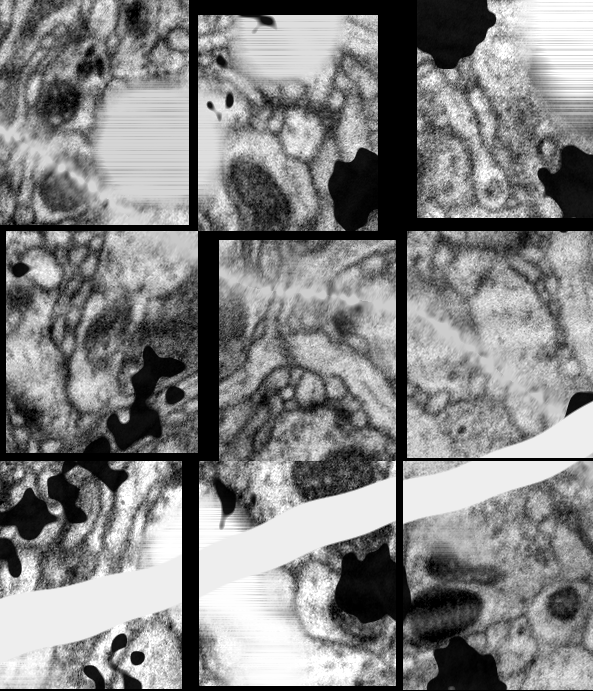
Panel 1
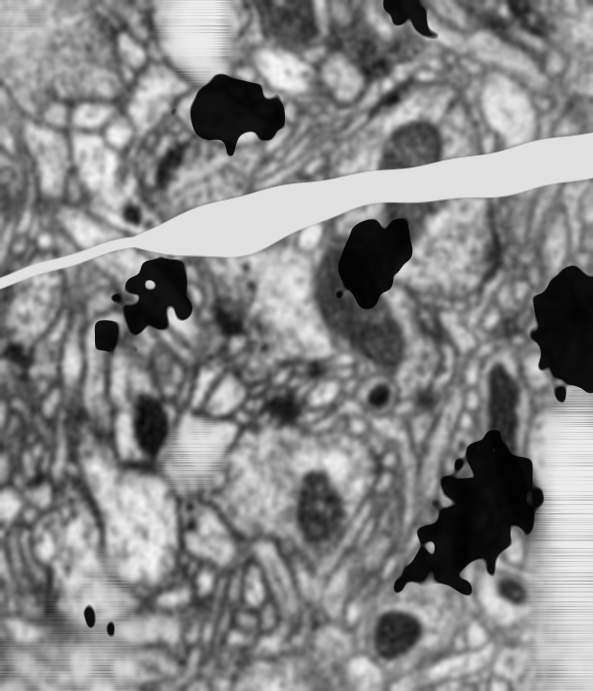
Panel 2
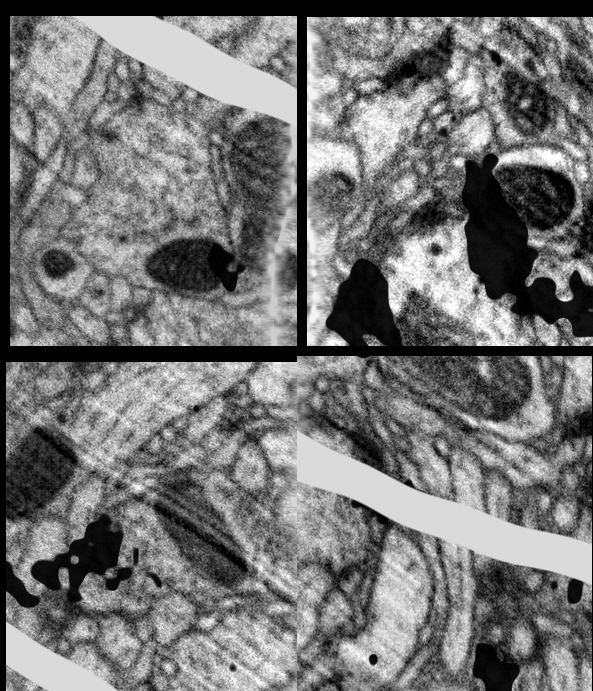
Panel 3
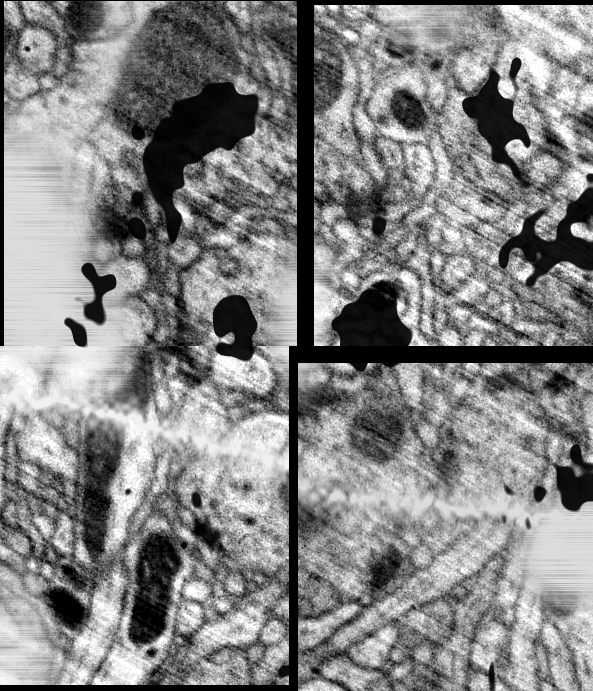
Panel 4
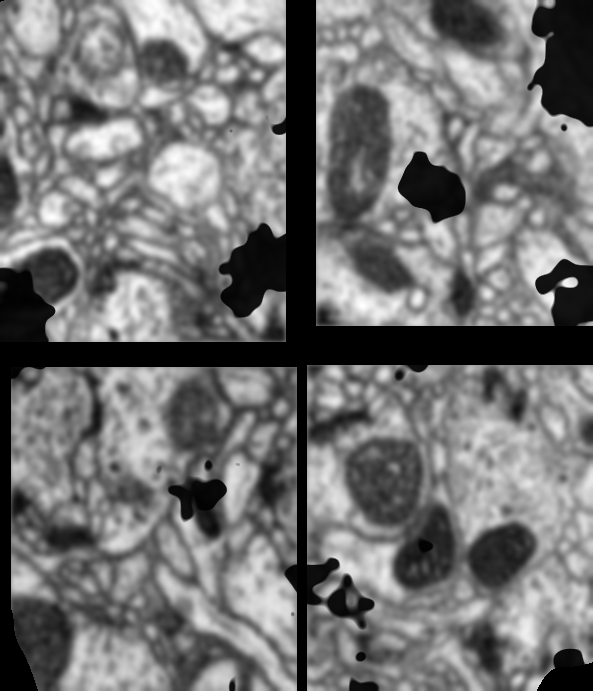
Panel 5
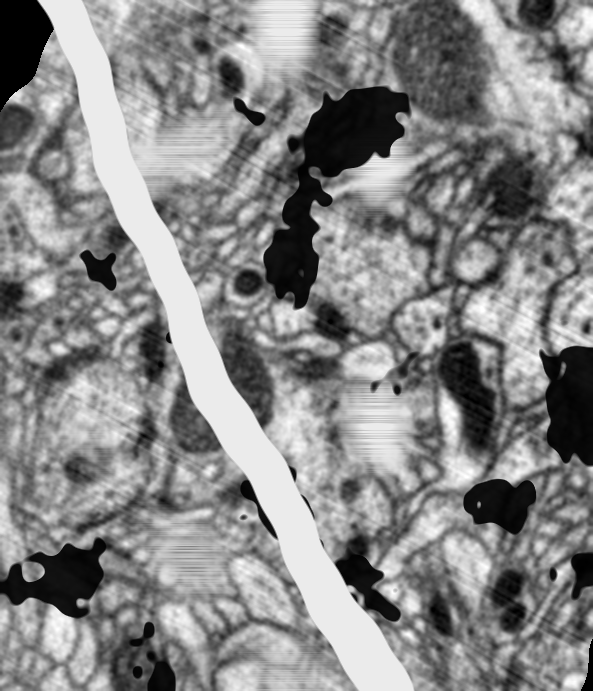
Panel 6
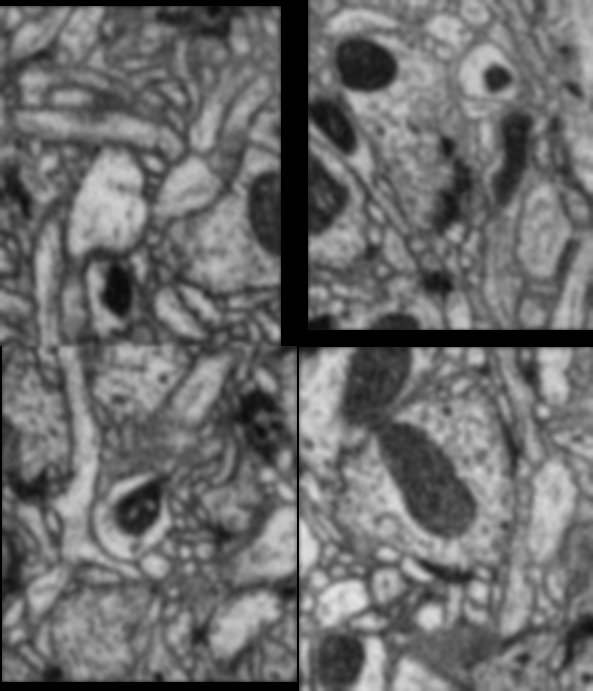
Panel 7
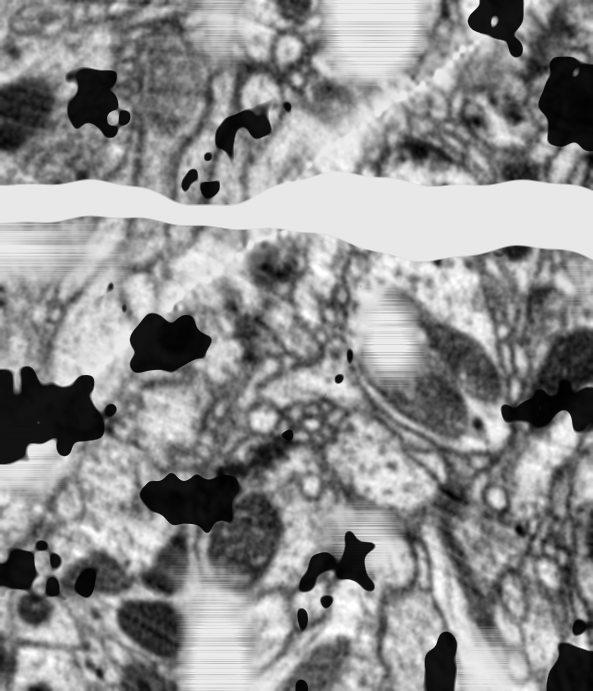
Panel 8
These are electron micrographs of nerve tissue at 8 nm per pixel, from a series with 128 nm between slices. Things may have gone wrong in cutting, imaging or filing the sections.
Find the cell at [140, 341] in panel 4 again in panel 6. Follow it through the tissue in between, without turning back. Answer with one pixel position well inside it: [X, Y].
[509, 310]

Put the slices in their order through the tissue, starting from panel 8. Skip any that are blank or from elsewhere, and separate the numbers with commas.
8, 1, 3, 5, 7, 2, 6, 4

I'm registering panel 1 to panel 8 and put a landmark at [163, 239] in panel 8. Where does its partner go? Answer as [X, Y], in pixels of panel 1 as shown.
[438, 201]

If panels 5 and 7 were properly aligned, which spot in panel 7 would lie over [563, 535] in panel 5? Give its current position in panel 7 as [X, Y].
[436, 49]

